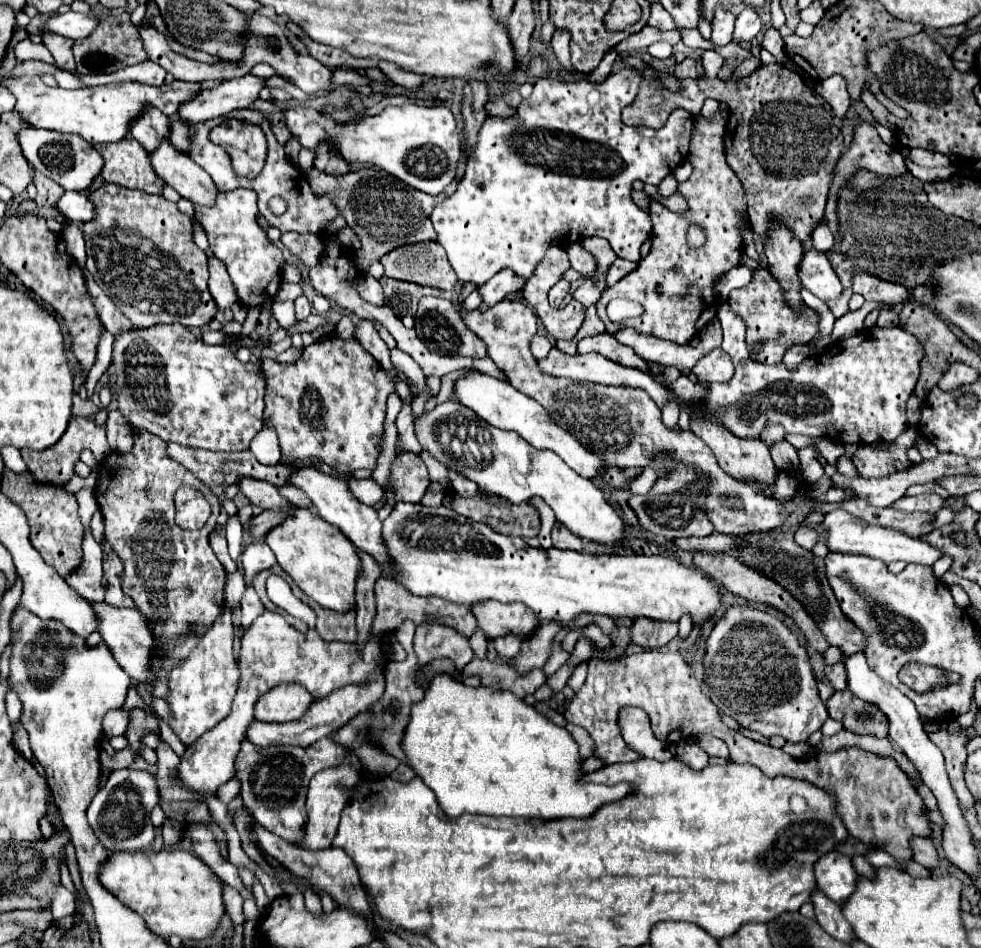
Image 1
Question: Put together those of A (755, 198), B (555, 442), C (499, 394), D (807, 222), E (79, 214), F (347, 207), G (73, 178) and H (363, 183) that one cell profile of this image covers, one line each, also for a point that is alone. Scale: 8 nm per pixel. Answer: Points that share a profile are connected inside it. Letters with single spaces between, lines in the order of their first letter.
A D
B C
E
F H
G

